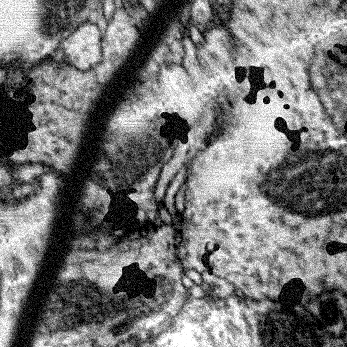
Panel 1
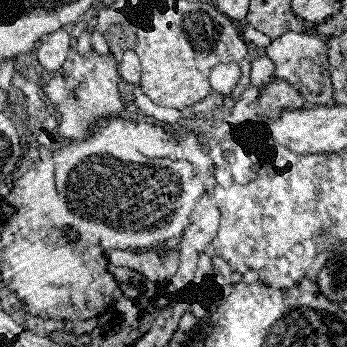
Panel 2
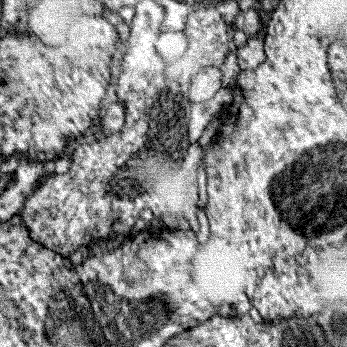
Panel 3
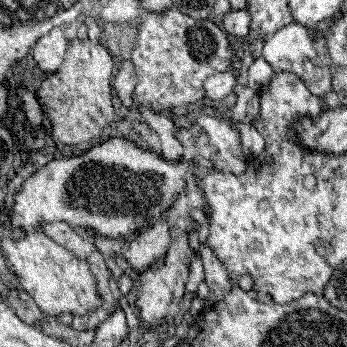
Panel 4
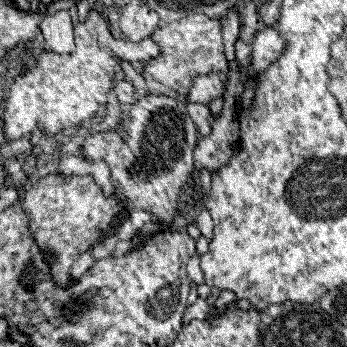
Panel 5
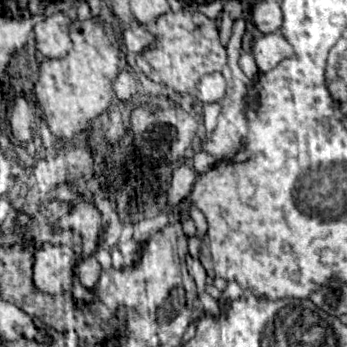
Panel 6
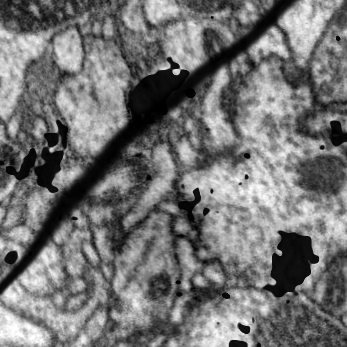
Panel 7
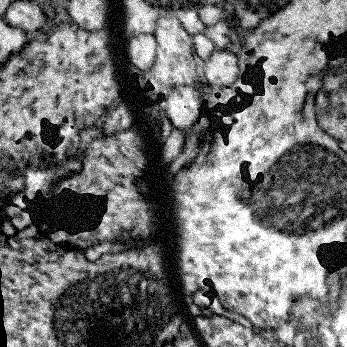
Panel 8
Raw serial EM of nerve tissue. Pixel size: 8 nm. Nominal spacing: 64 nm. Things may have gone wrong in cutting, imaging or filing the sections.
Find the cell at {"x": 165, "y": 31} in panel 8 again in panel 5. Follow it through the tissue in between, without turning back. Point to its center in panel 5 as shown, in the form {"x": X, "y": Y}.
{"x": 193, "y": 49}

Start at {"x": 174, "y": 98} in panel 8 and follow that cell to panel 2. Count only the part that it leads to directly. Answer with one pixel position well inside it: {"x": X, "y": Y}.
{"x": 224, "y": 78}

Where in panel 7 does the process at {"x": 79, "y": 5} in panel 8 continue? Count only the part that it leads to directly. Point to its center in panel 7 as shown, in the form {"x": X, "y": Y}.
{"x": 68, "y": 56}

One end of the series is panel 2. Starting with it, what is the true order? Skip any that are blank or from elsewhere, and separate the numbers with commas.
2, 4, 7, 6, 5, 1, 3, 8

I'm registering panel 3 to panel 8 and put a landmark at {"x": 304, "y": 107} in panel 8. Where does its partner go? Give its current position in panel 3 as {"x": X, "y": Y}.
{"x": 328, "y": 102}

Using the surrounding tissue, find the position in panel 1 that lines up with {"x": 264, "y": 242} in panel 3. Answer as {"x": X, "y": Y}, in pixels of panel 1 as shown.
{"x": 242, "y": 232}

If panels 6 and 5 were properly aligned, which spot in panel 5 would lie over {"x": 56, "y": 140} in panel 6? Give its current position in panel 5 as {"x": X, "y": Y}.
{"x": 56, "y": 130}

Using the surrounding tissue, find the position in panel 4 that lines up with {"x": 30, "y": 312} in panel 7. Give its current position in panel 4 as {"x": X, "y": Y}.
{"x": 40, "y": 322}

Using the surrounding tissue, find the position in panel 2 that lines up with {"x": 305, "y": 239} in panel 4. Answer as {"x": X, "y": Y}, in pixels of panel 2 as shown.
{"x": 306, "y": 231}

